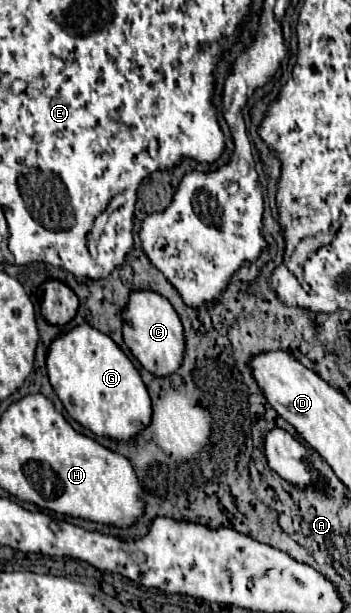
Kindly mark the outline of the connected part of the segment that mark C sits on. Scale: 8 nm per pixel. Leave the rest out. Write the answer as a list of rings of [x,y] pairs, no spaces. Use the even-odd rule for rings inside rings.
[[[132,290],[122,310],[122,336],[132,356],[154,376],[172,374],[184,356],[184,334],[180,318],[168,298],[154,290]]]

